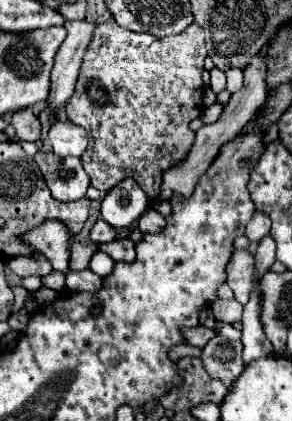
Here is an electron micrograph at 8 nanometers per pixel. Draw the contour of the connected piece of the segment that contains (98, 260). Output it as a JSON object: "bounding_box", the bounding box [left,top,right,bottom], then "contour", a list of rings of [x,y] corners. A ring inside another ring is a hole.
{"bounding_box":[89,251,115,279],"contour":[[[95,251],[91,263],[89,263],[89,269],[93,273],[97,273],[101,279],[109,277],[113,273],[113,267],[115,267],[115,261],[111,257],[107,257],[103,251]]]}

